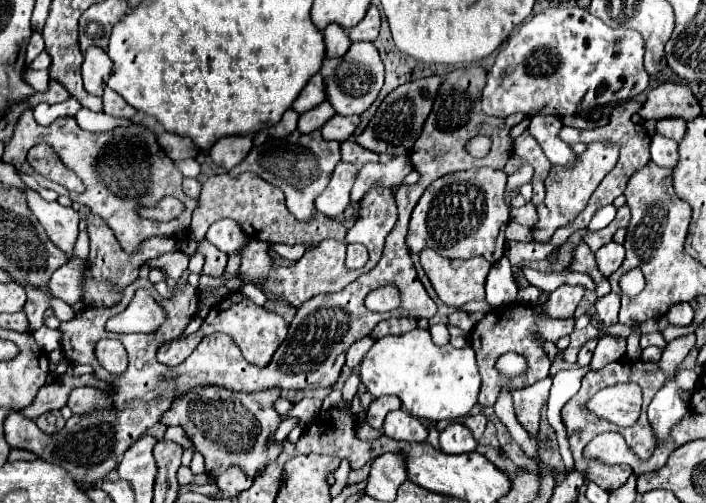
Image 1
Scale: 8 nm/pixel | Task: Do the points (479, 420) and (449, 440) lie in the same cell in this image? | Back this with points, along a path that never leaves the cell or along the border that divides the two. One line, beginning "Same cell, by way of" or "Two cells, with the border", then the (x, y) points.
Two cells, with the border (464, 422), (467, 425), (467, 428), (470, 428), (470, 431), (473, 433), (474, 439), (477, 440)

